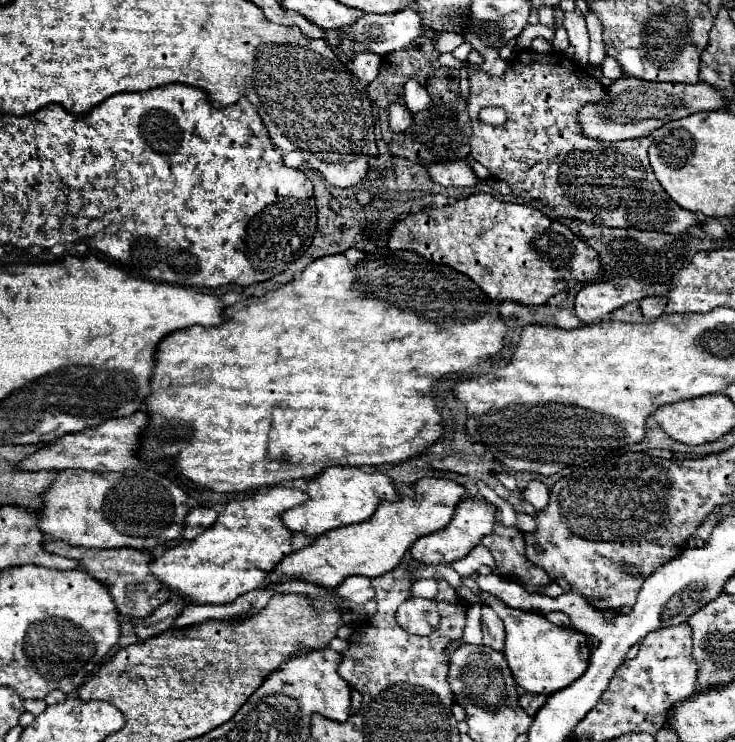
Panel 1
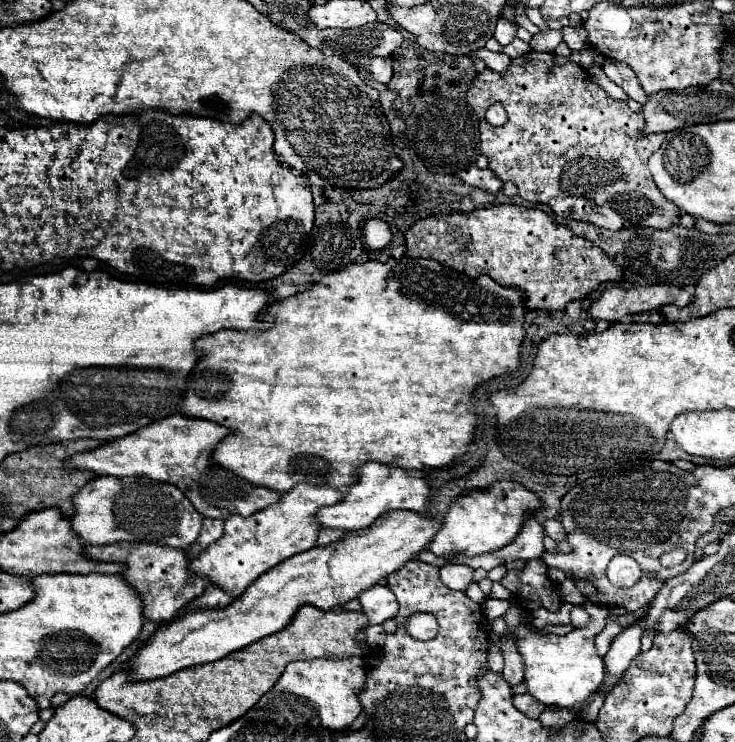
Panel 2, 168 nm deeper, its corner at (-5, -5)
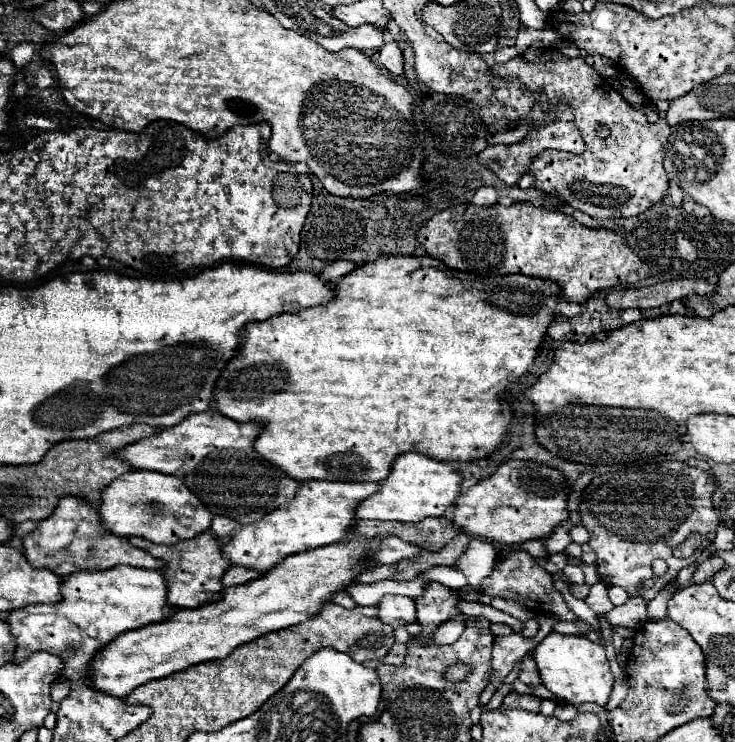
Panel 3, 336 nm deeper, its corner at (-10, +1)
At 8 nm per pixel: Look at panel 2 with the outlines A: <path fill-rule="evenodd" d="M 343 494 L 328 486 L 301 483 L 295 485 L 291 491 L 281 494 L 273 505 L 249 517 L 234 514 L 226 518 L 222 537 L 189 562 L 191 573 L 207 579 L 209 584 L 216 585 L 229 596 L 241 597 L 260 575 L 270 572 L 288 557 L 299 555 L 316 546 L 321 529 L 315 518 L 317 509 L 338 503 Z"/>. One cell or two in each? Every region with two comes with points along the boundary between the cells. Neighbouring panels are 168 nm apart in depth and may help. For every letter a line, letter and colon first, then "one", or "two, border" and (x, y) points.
A: one

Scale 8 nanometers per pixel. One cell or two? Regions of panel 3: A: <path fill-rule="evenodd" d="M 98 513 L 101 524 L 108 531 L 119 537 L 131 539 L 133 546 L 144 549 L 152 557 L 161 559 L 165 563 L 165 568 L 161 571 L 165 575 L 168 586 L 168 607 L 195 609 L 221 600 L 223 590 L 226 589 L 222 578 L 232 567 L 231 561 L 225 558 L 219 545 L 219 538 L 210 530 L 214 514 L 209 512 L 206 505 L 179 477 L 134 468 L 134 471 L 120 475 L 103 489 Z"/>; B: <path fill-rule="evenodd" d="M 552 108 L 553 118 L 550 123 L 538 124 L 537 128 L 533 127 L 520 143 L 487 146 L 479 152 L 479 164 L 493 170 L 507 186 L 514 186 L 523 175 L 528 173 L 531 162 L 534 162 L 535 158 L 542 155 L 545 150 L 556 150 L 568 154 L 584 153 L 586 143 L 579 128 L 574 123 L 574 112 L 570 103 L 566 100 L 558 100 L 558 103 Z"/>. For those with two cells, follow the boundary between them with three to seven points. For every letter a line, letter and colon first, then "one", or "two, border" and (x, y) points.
A: two, border (209, 530), (174, 544), (162, 544), (141, 536), (130, 538)
B: one

